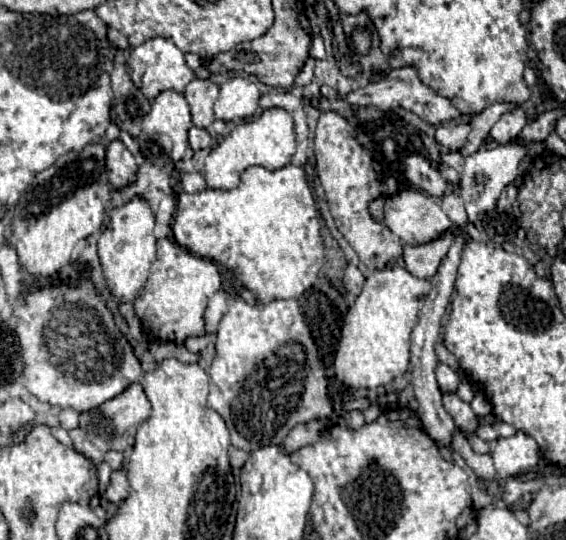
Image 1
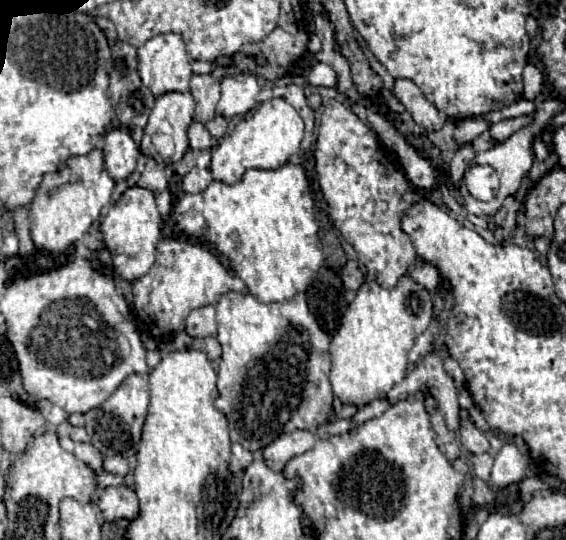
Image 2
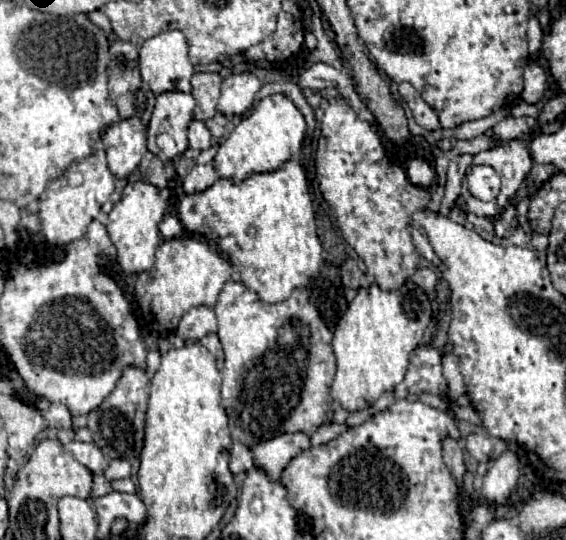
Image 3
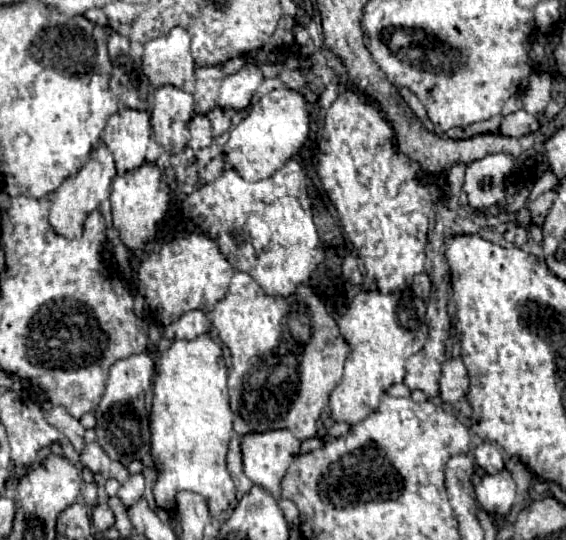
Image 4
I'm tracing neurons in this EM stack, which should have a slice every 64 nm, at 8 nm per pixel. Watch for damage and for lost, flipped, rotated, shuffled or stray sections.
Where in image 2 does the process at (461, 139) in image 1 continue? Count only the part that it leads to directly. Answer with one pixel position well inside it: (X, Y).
(467, 130)

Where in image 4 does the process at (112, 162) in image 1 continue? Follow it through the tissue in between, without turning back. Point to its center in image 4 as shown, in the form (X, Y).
(128, 133)

